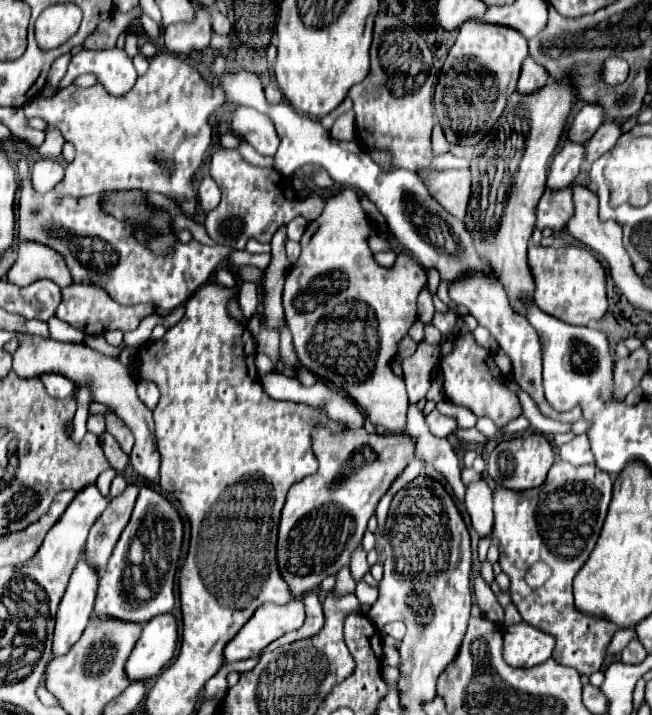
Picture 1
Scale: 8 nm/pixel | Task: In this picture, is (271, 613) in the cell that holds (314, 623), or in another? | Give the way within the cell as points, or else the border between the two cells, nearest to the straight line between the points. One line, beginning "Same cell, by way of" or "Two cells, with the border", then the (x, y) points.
Two cells, with the border (287, 634), (297, 631), (299, 630), (299, 628), (301, 628), (301, 626), (304, 626), (306, 620), (306, 606), (302, 599)

